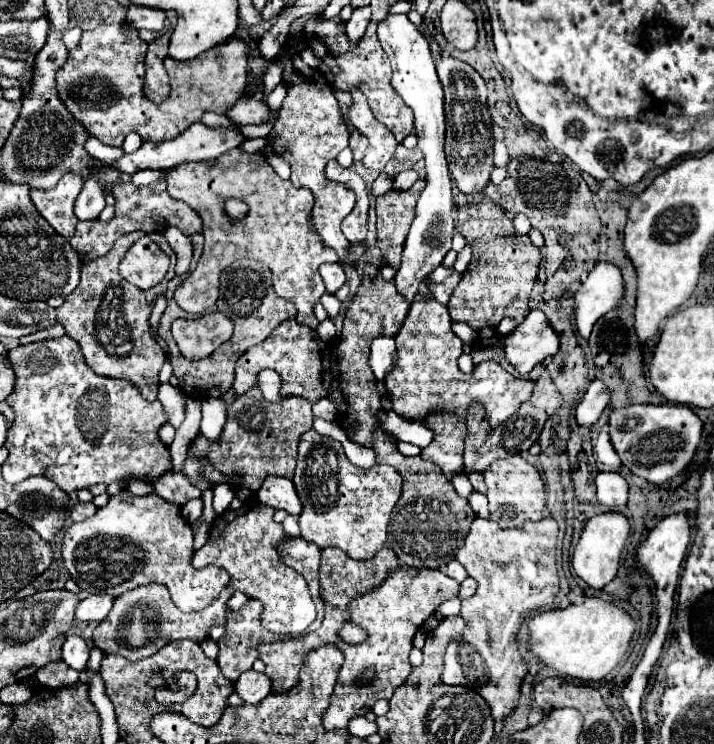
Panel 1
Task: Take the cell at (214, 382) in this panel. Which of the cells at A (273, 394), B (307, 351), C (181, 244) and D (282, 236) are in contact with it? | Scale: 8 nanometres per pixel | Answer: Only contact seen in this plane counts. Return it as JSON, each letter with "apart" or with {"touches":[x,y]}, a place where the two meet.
{"A":"apart","B":{"touches":[254,345]},"C":{"touches":[187,270]},"D":{"touches":[270,278]}}

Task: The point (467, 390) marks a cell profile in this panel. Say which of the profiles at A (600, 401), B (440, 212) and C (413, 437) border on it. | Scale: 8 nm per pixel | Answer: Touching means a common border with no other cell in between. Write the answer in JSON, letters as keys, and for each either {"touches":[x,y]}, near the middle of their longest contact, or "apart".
{"A":"apart","B":{"touches":[415,295]},"C":{"touches":[417,422]}}

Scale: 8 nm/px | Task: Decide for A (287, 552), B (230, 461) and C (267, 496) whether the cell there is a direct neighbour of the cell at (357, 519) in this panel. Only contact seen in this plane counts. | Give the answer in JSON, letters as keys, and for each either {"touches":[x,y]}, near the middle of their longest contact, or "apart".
{"A":{"touches":[312,542]},"B":{"touches":[297,450]},"C":{"touches":[297,495]}}

